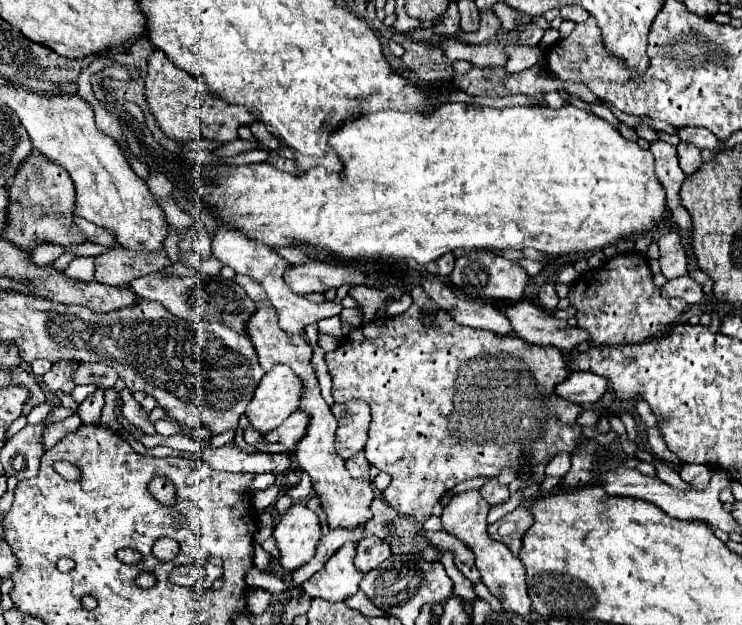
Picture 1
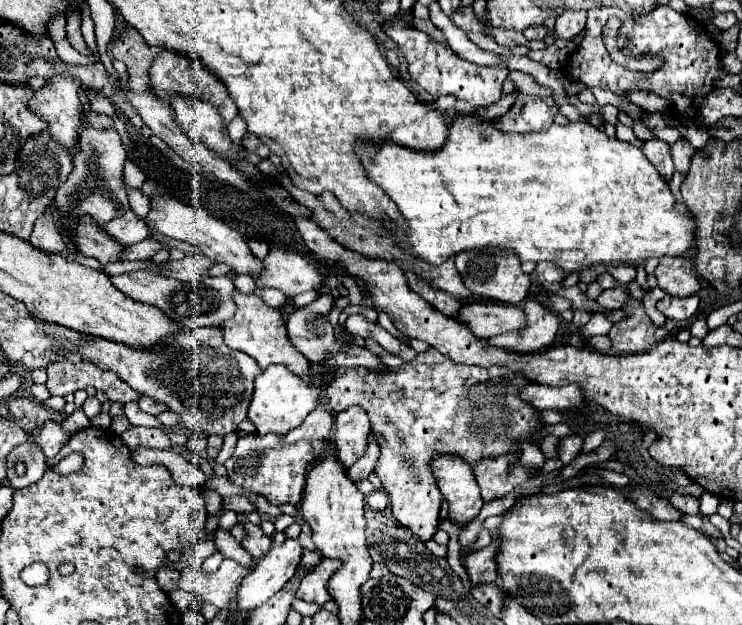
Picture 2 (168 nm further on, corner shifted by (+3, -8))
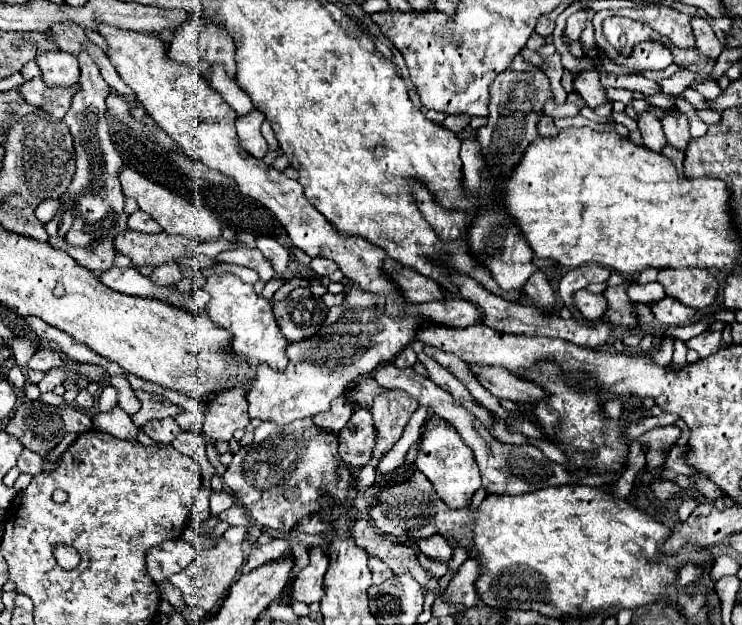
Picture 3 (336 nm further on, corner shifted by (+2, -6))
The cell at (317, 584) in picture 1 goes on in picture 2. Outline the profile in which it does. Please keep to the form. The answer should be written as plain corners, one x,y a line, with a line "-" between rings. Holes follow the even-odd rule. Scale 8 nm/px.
323,558
303,580
301,586
297,590
297,598
313,602
323,606
325,602
331,600
331,596
327,594
327,582
331,578
331,574
335,574
335,570
339,568
339,562
331,560
331,558

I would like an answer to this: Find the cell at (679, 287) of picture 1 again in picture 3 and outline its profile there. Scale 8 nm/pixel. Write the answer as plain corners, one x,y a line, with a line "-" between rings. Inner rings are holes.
668,296
664,300
660,300
658,304
654,304
652,312
654,312
656,320
660,320
662,324
668,324
668,326
682,326
694,316
692,308
680,304
678,300
672,300

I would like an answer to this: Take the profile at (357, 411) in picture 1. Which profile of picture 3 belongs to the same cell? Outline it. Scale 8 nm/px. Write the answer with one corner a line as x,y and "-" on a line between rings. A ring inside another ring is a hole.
358,408
348,420
346,428
338,434
340,456
352,468
362,468
372,458
372,448
376,442
376,428
372,424
370,410

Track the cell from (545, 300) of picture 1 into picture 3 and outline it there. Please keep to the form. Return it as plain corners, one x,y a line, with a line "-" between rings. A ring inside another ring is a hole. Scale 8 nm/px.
588,290
576,292
574,304
578,306
578,310
586,320
600,320
608,310
608,300
602,294
592,294

